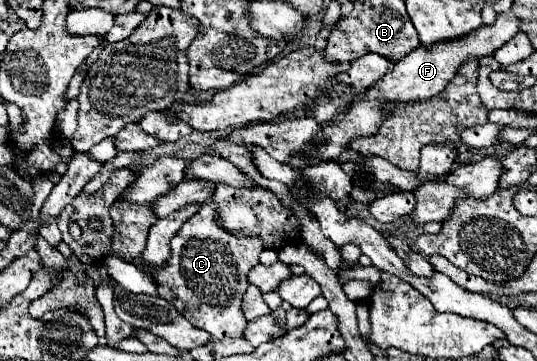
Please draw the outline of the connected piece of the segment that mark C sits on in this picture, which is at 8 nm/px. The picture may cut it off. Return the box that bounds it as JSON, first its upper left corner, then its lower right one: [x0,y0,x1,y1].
[157,197,265,337]

